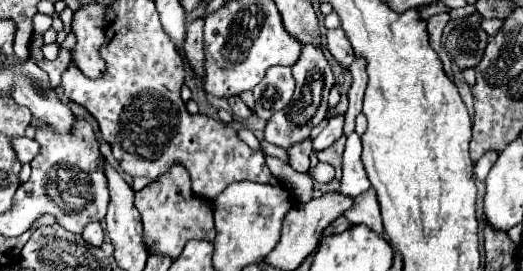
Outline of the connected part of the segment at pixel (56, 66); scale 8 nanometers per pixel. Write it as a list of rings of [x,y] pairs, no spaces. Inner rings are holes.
[[[61,47],[61,49],[59,49],[59,57],[57,57],[55,61],[43,59],[43,61],[37,61],[37,65],[39,65],[41,69],[47,71],[47,75],[49,75],[49,79],[51,79],[51,85],[57,87],[57,85],[61,83],[63,71],[69,67],[69,61],[71,61],[71,51]]]

